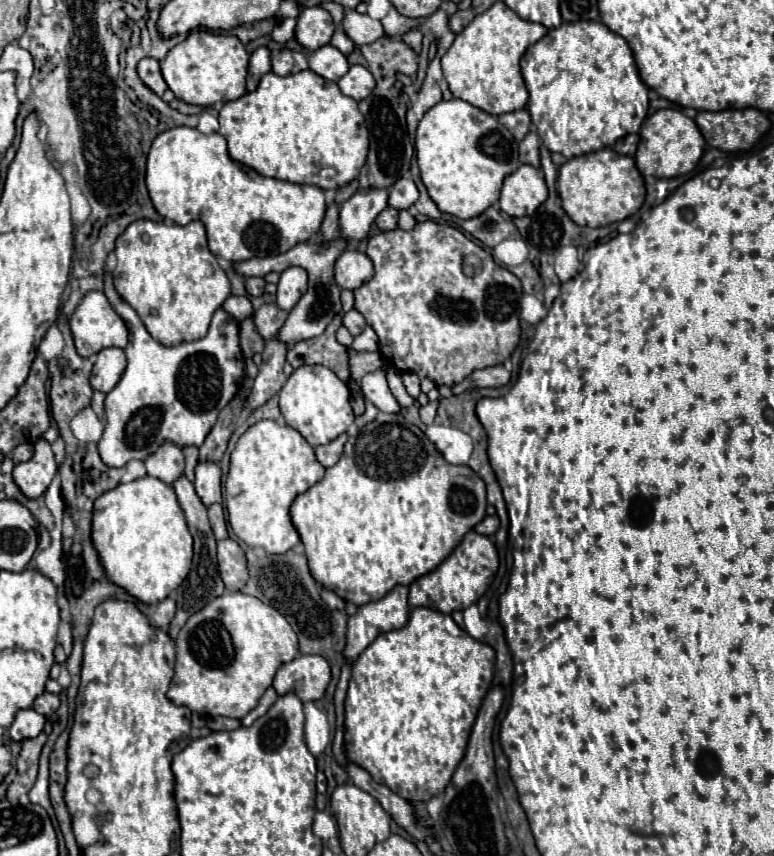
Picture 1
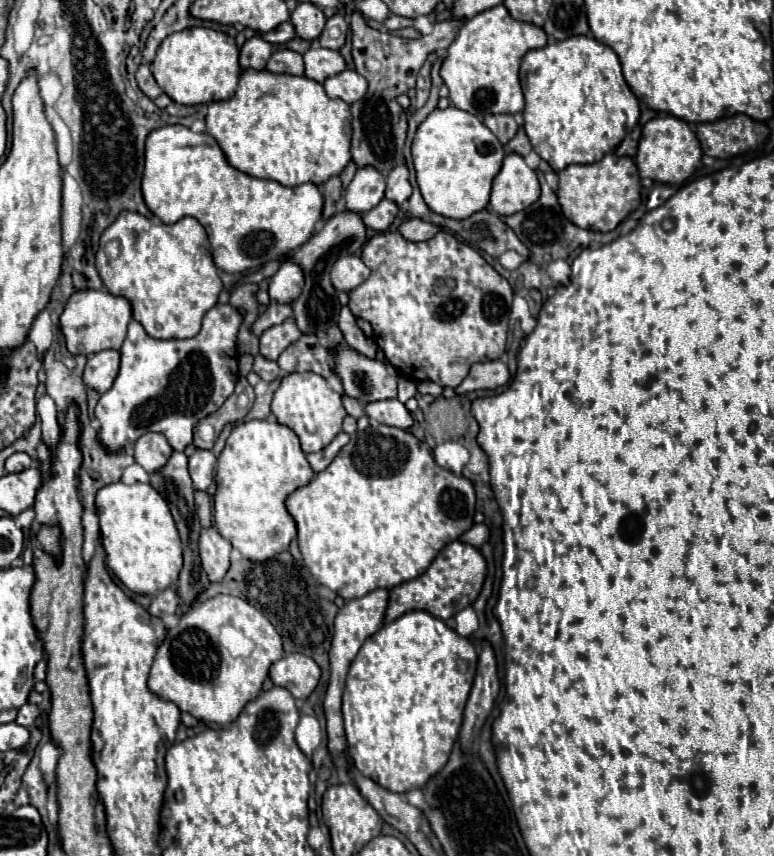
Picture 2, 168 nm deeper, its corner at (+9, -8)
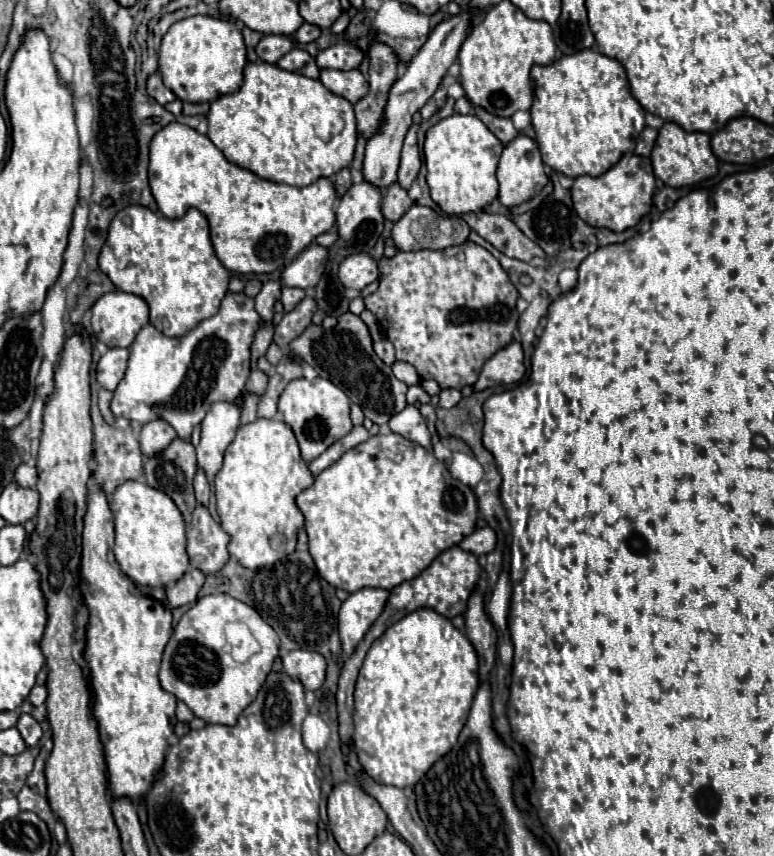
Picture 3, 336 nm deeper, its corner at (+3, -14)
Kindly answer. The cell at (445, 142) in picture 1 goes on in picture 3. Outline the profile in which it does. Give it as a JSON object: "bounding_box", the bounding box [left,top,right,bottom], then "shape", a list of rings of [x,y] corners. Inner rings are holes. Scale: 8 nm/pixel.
{"bounding_box":[423,113,503,215],"shape":[[[453,113],[447,119],[435,123],[423,145],[427,185],[431,189],[431,199],[447,215],[465,215],[485,209],[493,199],[497,199],[497,165],[503,151],[503,143],[483,125],[477,115]]]}

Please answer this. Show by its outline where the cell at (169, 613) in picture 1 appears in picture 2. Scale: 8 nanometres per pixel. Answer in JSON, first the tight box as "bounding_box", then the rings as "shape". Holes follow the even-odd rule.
{"bounding_box":[149,587,179,617],"shape":[[[169,587],[169,589],[163,589],[161,593],[157,593],[149,605],[149,613],[155,615],[155,617],[163,617],[163,615],[173,615],[179,607],[179,601],[177,601],[177,591],[175,587]]]}

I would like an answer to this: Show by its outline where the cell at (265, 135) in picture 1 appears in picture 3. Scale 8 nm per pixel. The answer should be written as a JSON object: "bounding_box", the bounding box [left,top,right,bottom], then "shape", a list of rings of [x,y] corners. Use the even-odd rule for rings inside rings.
{"bounding_box":[207,61,357,187],"shape":[[[255,61],[245,65],[245,81],[233,95],[221,95],[211,103],[207,137],[223,151],[223,155],[241,169],[255,173],[261,179],[285,183],[293,187],[305,187],[321,177],[333,177],[353,161],[357,129],[353,105],[347,99],[333,95],[323,87],[319,79],[307,79],[305,75],[283,71],[277,65]]]}

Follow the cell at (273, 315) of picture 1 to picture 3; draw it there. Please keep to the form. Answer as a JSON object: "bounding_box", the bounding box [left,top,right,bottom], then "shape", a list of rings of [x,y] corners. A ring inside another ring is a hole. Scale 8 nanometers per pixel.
{"bounding_box":[281,287,305,313],"shape":[[[283,287],[283,293],[281,293],[281,303],[283,303],[283,309],[285,313],[293,311],[303,299],[305,299],[305,291],[303,289],[289,289],[289,287]]]}

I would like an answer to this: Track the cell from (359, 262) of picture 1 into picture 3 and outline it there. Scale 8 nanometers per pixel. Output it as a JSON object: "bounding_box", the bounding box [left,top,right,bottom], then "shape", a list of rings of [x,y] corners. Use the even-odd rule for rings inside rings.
{"bounding_box":[339,253,379,291],"shape":[[[363,253],[349,255],[339,267],[339,281],[347,289],[361,291],[363,287],[377,281],[377,277],[379,277],[377,261],[373,257],[369,257],[369,255],[363,255]]]}

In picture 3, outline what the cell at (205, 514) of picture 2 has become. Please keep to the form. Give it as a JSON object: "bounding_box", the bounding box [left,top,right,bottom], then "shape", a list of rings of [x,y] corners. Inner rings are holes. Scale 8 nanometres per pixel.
{"bounding_box":[195,471,211,507],"shape":[[[197,471],[197,475],[195,475],[195,497],[197,497],[197,503],[207,507],[209,505],[209,495],[211,495],[209,481],[205,479],[205,475],[201,471]]]}

